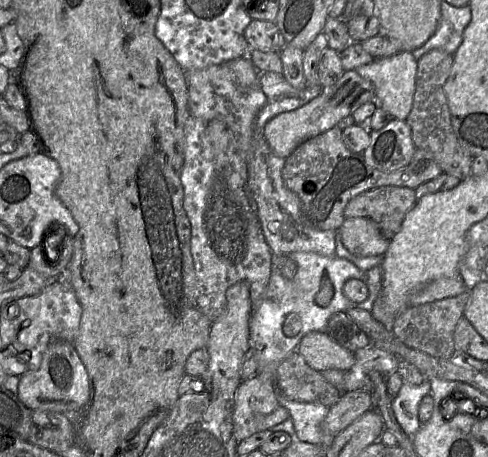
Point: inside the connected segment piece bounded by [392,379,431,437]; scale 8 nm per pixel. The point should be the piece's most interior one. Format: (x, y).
(405, 405)

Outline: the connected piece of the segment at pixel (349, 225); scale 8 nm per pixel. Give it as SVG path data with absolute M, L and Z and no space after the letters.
M366 217L345 218L338 229L343 245L355 256L383 256L389 246L389 240L385 238L376 222Z

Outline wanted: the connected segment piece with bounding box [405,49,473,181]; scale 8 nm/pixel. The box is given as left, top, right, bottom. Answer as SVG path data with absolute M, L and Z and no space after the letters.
M433 49L417 60L416 87L411 111L405 121L411 127L416 148L430 151L442 171L460 179L472 175L472 156L460 145L451 125L444 85L453 64L453 55Z

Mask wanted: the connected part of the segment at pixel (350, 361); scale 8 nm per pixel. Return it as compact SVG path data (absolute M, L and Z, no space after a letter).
M309 332L301 339L296 351L317 371L347 371L355 363L354 353L337 344L325 332Z

